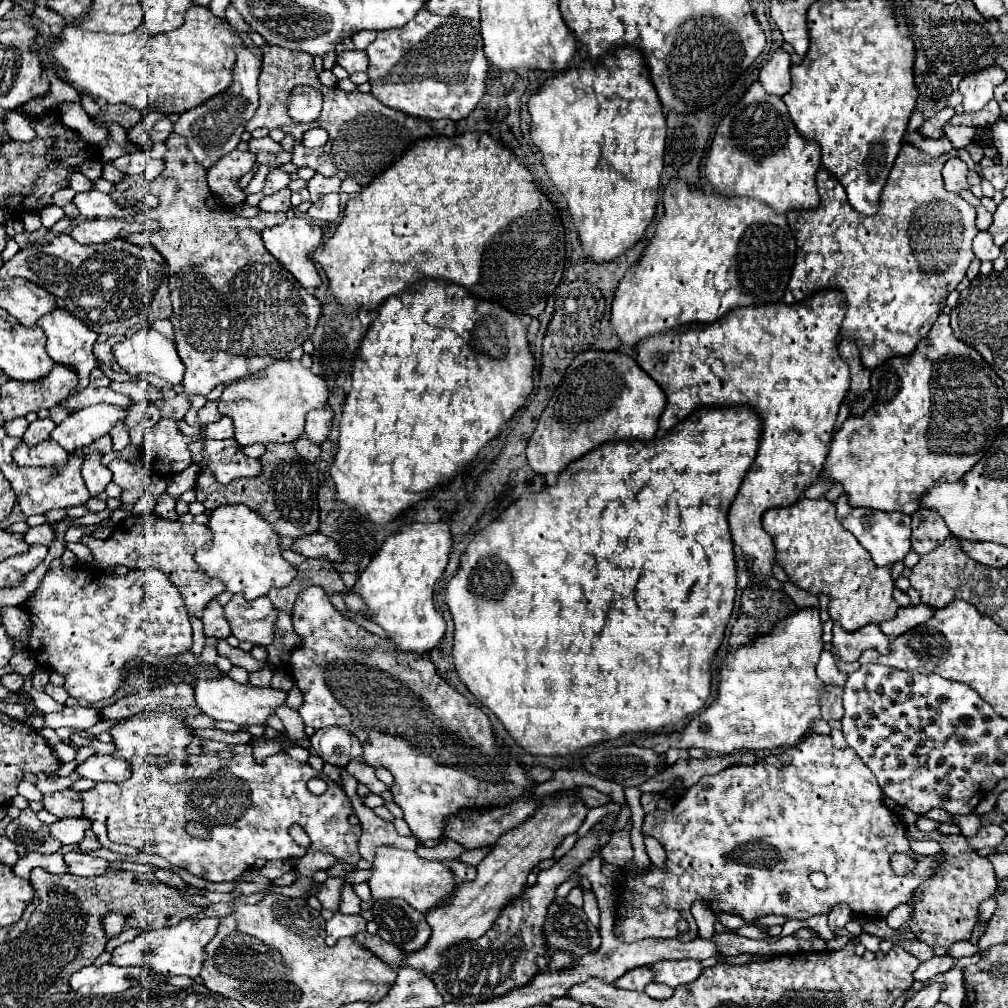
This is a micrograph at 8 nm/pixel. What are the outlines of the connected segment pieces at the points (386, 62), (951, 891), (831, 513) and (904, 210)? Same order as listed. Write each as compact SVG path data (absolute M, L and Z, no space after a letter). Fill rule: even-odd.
M422 9L408 25L400 29L380 31L378 37L366 47L370 59L368 77L372 85L372 95L384 105L398 109L402 113L424 117L424 119L466 119L478 101L484 95L484 81L488 73L488 61L482 53L482 35L480 21L462 19L462 17L442 17L432 15L428 9Z
M934 829L930 833L924 833L924 839L934 839L940 843L942 851L946 853L946 863L938 867L936 873L914 891L910 929L916 933L920 941L928 943L930 947L948 949L952 943L960 939L970 939L980 915L978 907L982 901L994 897L998 883L994 877L992 863L986 857L972 851L964 835L942 835L940 831ZM952 909L960 915L952 915Z
M800 497L794 505L768 509L762 517L762 527L772 535L776 561L784 567L790 581L816 595L826 593L832 597L828 607L830 617L840 623L844 631L856 631L868 623L882 623L896 617L900 605L892 597L892 565L876 567L872 559L868 559L868 551L856 543L856 537L840 527L834 503Z
M906 143L906 145L900 149L900 153L898 153L898 157L896 157L896 161L894 161L894 167L892 167L892 171L890 171L890 177L888 177L888 181L886 181L886 185L884 185L884 191L882 191L882 197L880 197L880 209L878 209L878 213L872 215L872 217L866 217L866 215L858 213L858 211L848 203L846 191L844 191L844 187L840 185L840 181L838 181L834 175L830 175L826 169L820 169L820 171L818 171L820 205L816 207L816 211L790 211L790 213L786 215L786 217L788 217L788 225L790 225L790 229L792 229L794 237L796 237L798 251L796 251L796 263L794 263L794 269L792 269L792 277L790 277L790 283L788 283L786 293L784 293L784 303L788 303L788 305L798 303L798 301L802 301L802 299L806 299L806 297L810 297L810 295L814 295L814 293L818 293L818 291L824 291L824 289L838 289L840 293L844 293L844 295L846 295L846 305L848 305L848 309L846 309L846 319L844 319L844 323L842 323L842 327L840 327L840 335L852 339L852 341L858 345L860 359L862 359L862 365L864 365L866 369L876 369L876 367L878 367L880 363L884 363L886 359L890 359L890 357L904 357L904 355L910 355L910 353L916 349L918 341L924 339L924 337L928 335L930 327L932 327L934 321L938 319L940 307L944 307L948 293L950 293L952 289L958 287L958 283L960 283L960 281L964 279L964 275L966 275L968 265L970 265L972 259L974 259L974 255L972 255L972 239L974 239L976 233L978 233L978 227L976 227L976 209L974 209L970 203L966 203L960 195L950 193L950 191L944 189L944 181L942 181L942 173L940 173L940 171L942 171L942 165L944 165L946 159L948 159L948 155L942 155L942 157L932 159L932 157L928 157L926 153L922 153L920 149L916 149L916 147L912 147L912 145Z

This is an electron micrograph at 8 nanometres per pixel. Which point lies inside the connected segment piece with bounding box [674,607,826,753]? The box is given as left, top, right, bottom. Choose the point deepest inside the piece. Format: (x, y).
(769, 695)

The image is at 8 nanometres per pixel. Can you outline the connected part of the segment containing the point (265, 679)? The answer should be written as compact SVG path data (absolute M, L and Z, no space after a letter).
M266 663L264 669L250 673L250 683L252 685L258 685L258 687L268 687L270 685L270 679L272 679L272 673L274 673L272 663Z

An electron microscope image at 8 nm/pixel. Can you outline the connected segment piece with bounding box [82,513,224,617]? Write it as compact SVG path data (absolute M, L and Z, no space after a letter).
M154 513L150 515L130 515L120 525L116 525L114 533L106 541L98 541L92 535L84 535L82 543L92 551L94 565L108 569L116 565L126 565L128 569L140 569L140 567L154 567L160 569L168 579L178 587L186 609L190 615L200 617L202 609L212 601L218 593L224 591L224 583L218 579L212 579L194 563L194 553L210 541L210 529L206 525L198 523L182 523L182 521L168 521L160 519Z

